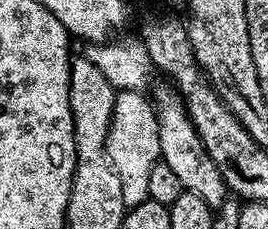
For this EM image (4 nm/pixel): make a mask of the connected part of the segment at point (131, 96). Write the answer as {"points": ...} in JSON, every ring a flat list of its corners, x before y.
{"points":[[119,91,114,97,110,129,107,132,106,156,120,178,120,190,127,206,150,199,148,174,161,154,155,105,144,97,141,91]]}

